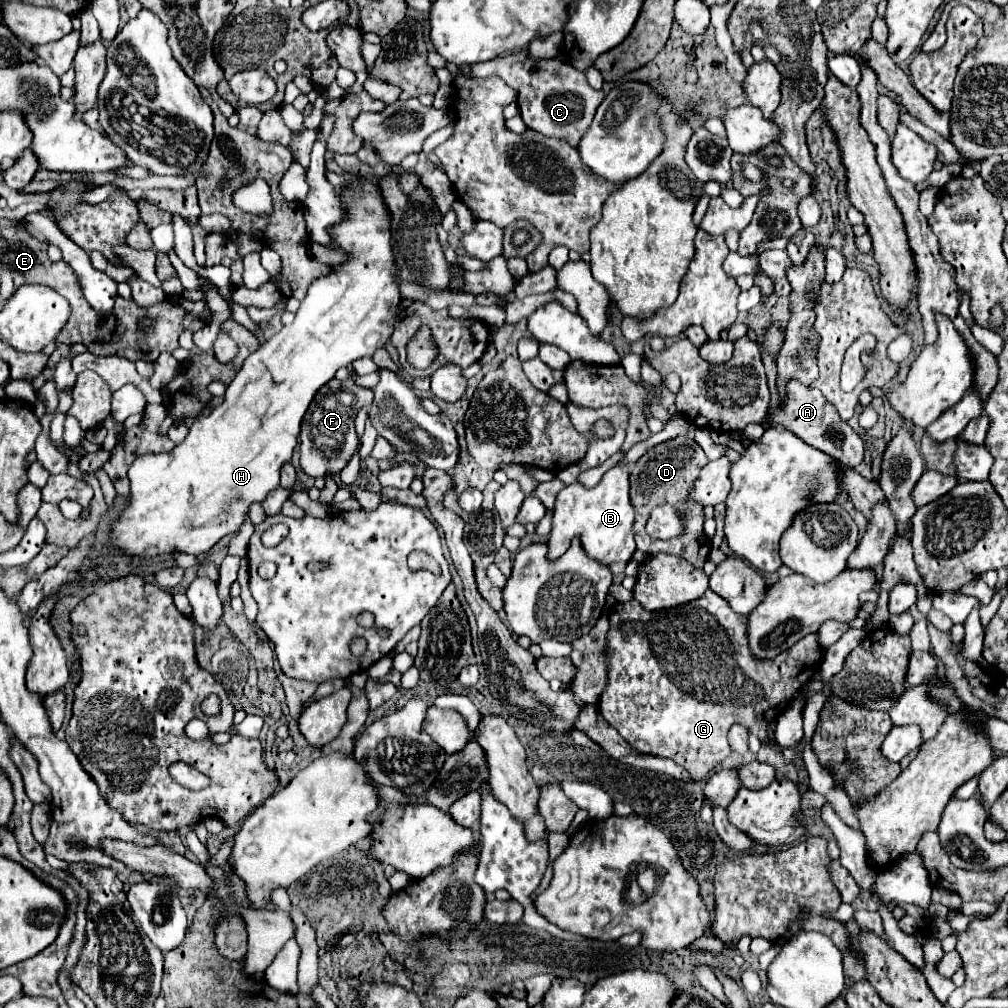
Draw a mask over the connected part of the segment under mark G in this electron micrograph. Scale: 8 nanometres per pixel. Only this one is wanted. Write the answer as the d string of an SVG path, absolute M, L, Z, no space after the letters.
M712 589L692 603L666 611L648 613L636 599L618 603L610 611L608 647L610 683L598 701L602 717L614 725L634 749L676 761L694 781L704 781L708 771L730 755L726 739L730 725L742 723L754 735L766 739L768 723L788 707L796 693L810 681L810 675L818 675L822 663L822 647L816 635L806 635L792 649L782 651L774 659L756 659L748 649L746 617L734 613Z

